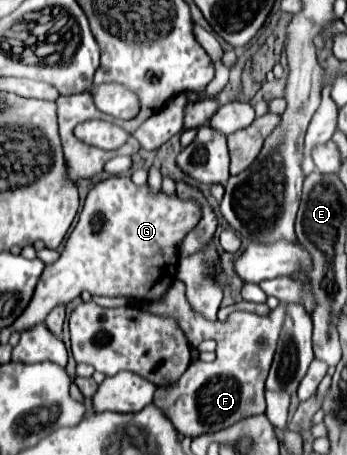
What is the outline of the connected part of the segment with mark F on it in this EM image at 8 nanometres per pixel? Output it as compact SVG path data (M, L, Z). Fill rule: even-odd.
M174 281L168 293L160 301L140 301L138 305L150 313L174 317L192 345L202 343L202 339L214 339L218 343L216 359L212 363L204 363L200 359L192 361L190 369L184 373L184 377L180 377L180 381L172 383L170 387L160 387L154 393L154 405L162 409L164 415L168 415L168 419L182 435L198 437L204 433L216 433L246 417L260 415L266 411L264 383L268 377L268 369L272 365L272 357L276 353L280 329L284 325L286 317L284 303L280 303L276 309L270 311L270 315L264 317L234 311L230 313L226 323L220 321L210 323L202 315L190 309L184 297L184 283ZM260 337L266 339L264 347L258 345Z

